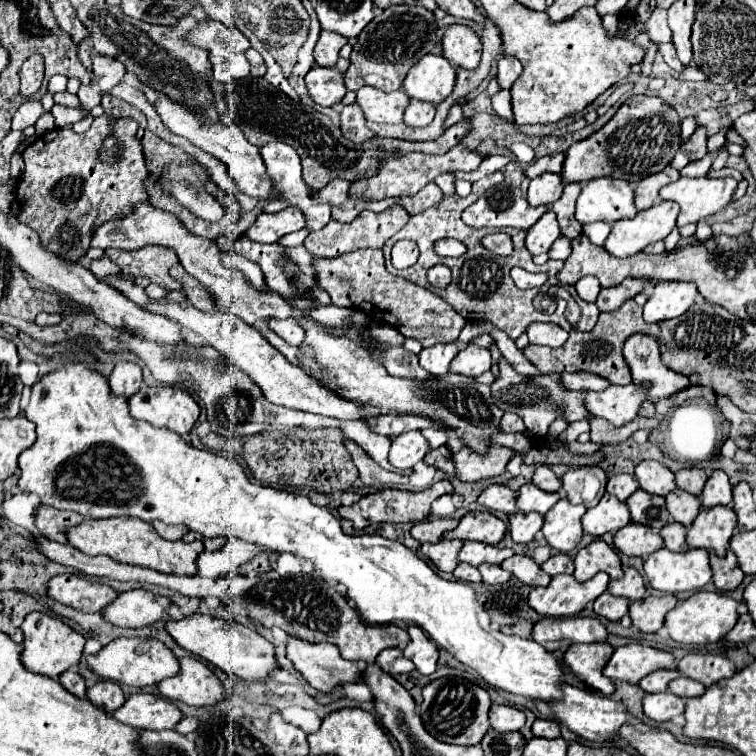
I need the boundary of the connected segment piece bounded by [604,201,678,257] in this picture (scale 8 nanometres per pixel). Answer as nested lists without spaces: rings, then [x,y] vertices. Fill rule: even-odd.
[[[660,201],[650,209],[636,213],[634,219],[616,221],[604,241],[604,249],[614,257],[632,257],[646,245],[666,239],[676,225],[676,217],[676,203]]]

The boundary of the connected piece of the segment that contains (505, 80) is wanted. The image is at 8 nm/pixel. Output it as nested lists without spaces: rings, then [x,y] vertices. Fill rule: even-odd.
[[[508,55],[500,57],[500,61],[498,61],[498,75],[496,75],[496,81],[498,81],[500,89],[510,89],[520,73],[522,73],[520,61],[516,61],[514,57],[508,57]]]

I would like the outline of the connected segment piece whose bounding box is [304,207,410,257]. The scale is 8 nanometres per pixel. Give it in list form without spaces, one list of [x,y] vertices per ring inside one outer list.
[[[390,207],[382,213],[374,213],[374,211],[362,211],[352,223],[340,223],[336,219],[330,219],[330,223],[326,227],[322,227],[320,231],[314,231],[306,237],[304,247],[316,255],[316,257],[336,257],[342,253],[350,253],[350,251],[358,251],[358,249],[382,249],[382,245],[394,235],[398,233],[406,223],[408,223],[410,215],[402,209],[402,207]]]

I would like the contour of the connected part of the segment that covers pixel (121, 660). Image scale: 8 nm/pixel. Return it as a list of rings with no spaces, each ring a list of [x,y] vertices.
[[[114,639],[102,651],[94,657],[88,657],[90,669],[110,681],[124,683],[130,687],[148,687],[148,685],[158,685],[162,679],[168,679],[172,675],[180,673],[180,663],[174,657],[174,653],[160,643],[158,639]]]

